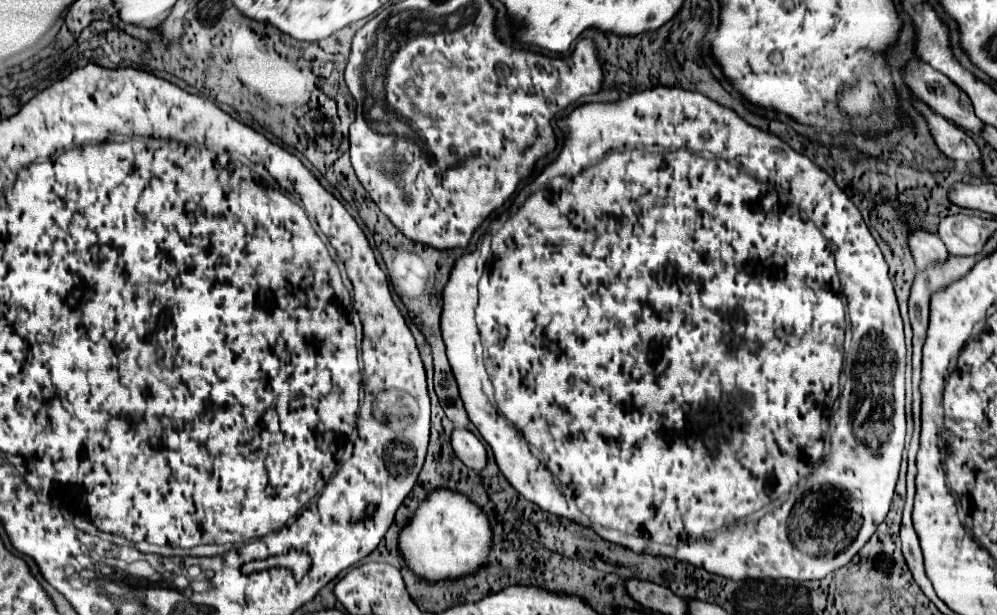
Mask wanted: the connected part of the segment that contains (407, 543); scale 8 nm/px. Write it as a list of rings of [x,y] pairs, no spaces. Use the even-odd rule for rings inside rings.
[[[449,488],[427,492],[425,500],[419,502],[413,516],[399,532],[399,556],[417,578],[429,584],[477,574],[487,566],[491,548],[493,532],[487,514],[469,496]]]

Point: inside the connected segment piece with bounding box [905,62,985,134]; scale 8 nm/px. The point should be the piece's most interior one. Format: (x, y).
(936, 90)

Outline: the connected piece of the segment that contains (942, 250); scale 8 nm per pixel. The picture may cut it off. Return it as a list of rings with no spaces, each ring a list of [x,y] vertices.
[[[915,230],[909,236],[909,246],[911,246],[911,254],[913,254],[915,264],[917,264],[919,270],[923,270],[931,264],[943,262],[949,256],[949,252],[947,252],[945,244],[941,242],[941,238],[931,234],[931,232],[925,232],[925,230],[921,230],[921,232]]]

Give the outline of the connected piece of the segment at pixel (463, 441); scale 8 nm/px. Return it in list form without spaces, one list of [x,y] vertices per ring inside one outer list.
[[[455,428],[453,436],[451,436],[451,444],[453,450],[457,454],[457,458],[471,470],[481,472],[487,464],[487,450],[483,446],[483,442],[469,430],[465,428]]]

